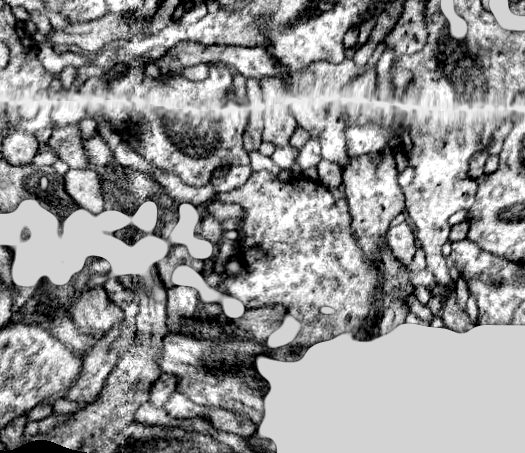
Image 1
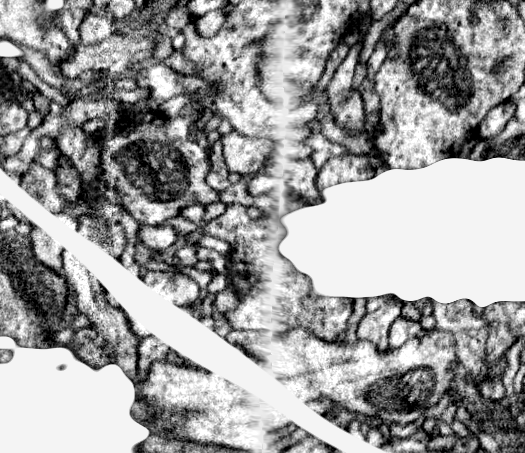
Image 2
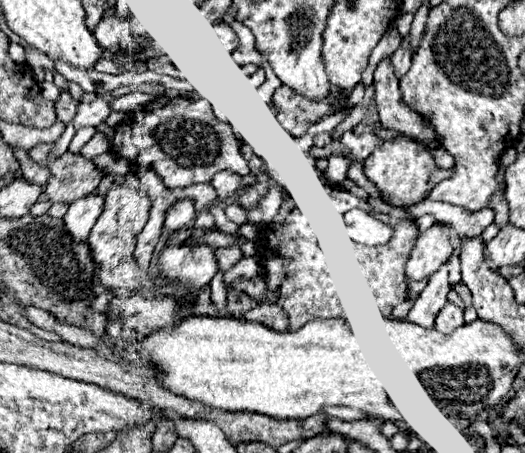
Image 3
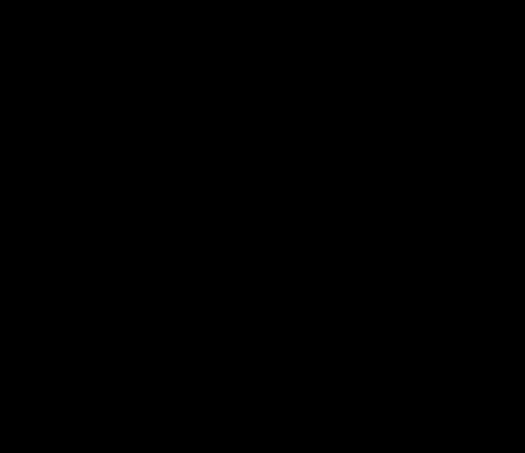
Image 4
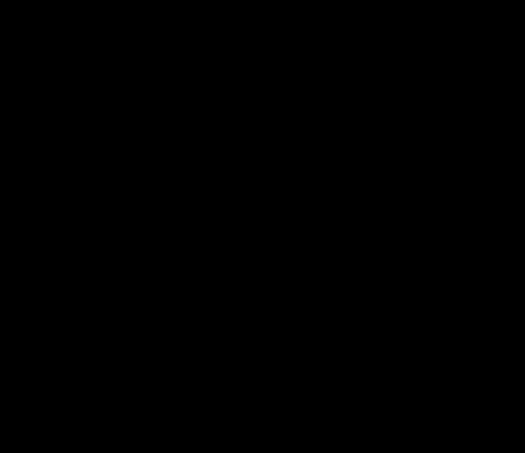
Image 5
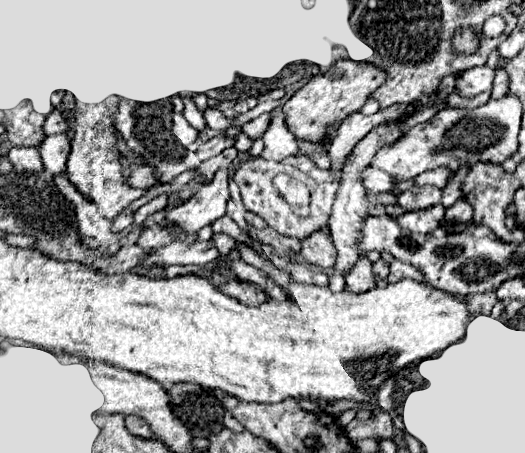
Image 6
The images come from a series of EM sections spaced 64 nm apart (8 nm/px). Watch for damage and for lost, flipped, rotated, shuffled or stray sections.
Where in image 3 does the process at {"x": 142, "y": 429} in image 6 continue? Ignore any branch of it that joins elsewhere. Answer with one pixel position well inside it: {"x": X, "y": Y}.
{"x": 183, "y": 452}

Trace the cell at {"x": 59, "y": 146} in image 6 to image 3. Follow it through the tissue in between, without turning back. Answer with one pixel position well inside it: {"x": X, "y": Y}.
{"x": 85, "y": 213}

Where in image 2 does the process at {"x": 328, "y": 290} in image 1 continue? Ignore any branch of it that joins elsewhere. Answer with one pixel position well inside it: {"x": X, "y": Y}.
{"x": 287, "y": 290}

